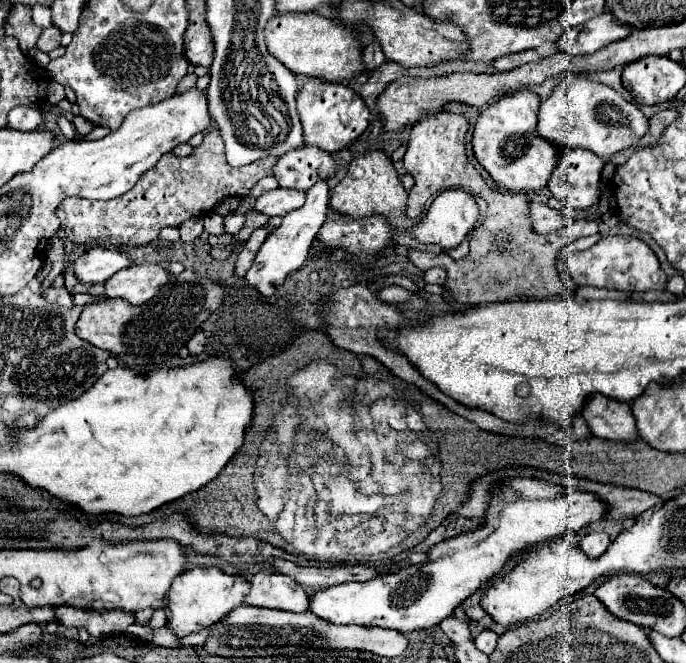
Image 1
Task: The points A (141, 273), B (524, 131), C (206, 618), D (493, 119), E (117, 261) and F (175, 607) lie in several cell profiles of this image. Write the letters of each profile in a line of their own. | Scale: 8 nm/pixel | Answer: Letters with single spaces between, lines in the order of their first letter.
A
B D
C F
E

